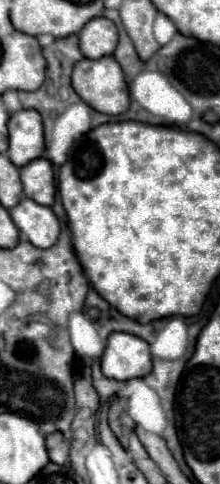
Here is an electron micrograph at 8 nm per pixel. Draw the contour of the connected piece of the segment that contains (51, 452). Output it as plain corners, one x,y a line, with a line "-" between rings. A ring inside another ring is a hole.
60,432
46,436
46,448
48,448
48,456
54,464
64,464
68,460
70,444
64,440
64,436

